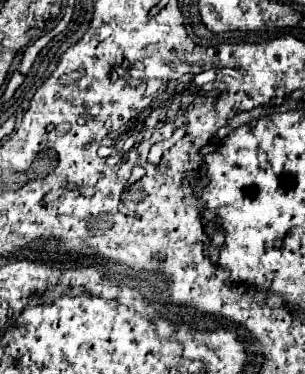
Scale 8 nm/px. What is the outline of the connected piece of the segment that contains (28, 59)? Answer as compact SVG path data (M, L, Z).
M48 32L28 46L22 53L22 60L19 64L18 72L26 76L32 67L36 57L48 44Z

